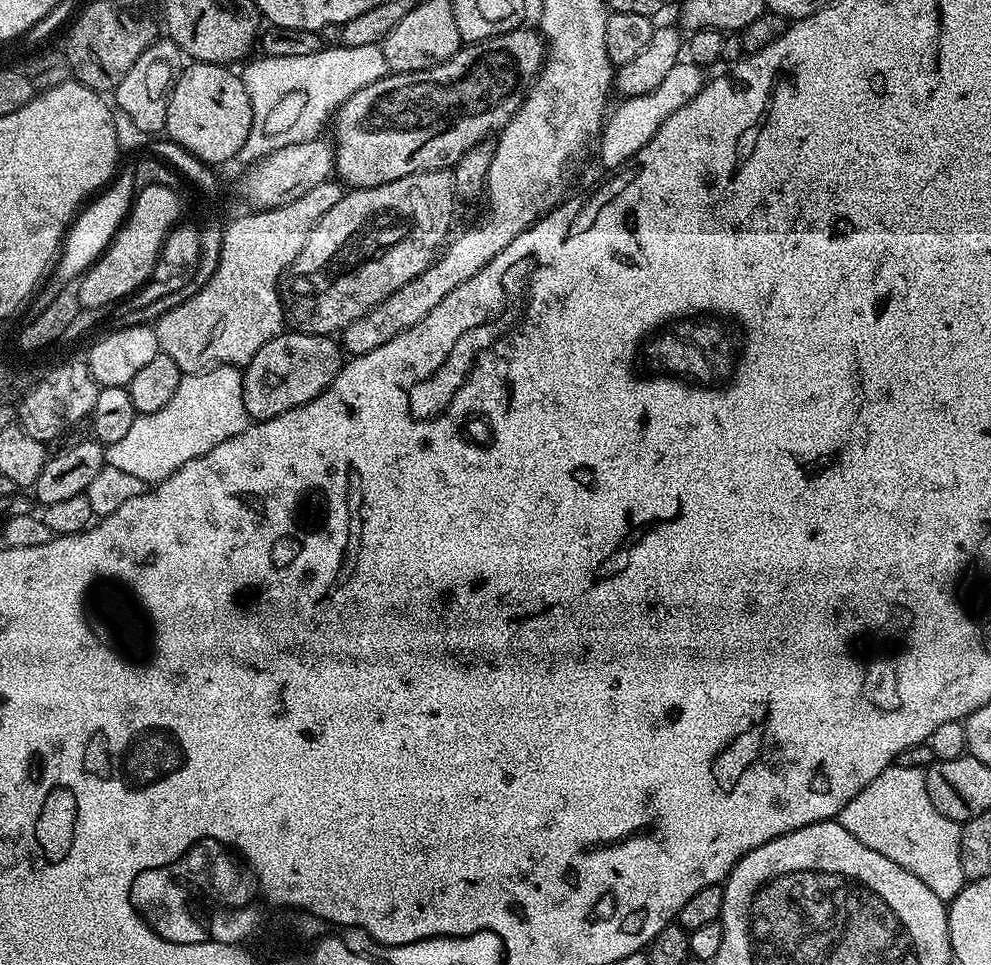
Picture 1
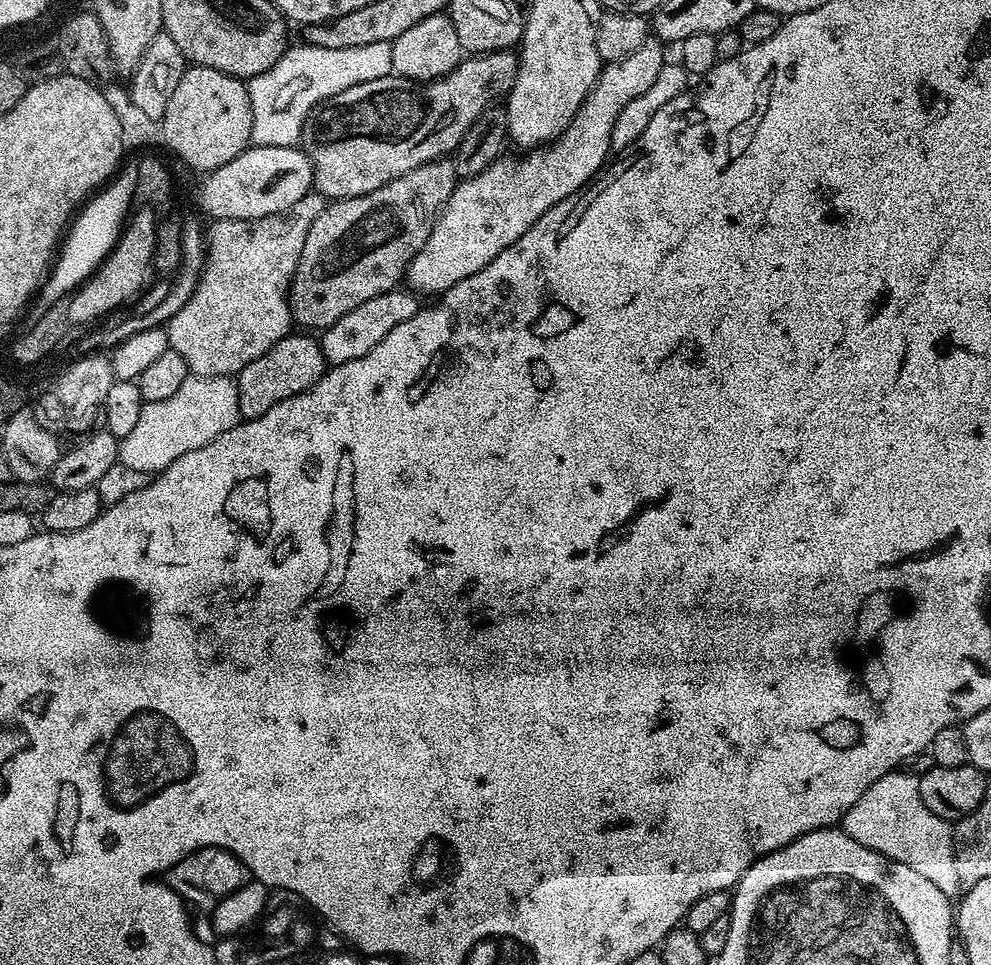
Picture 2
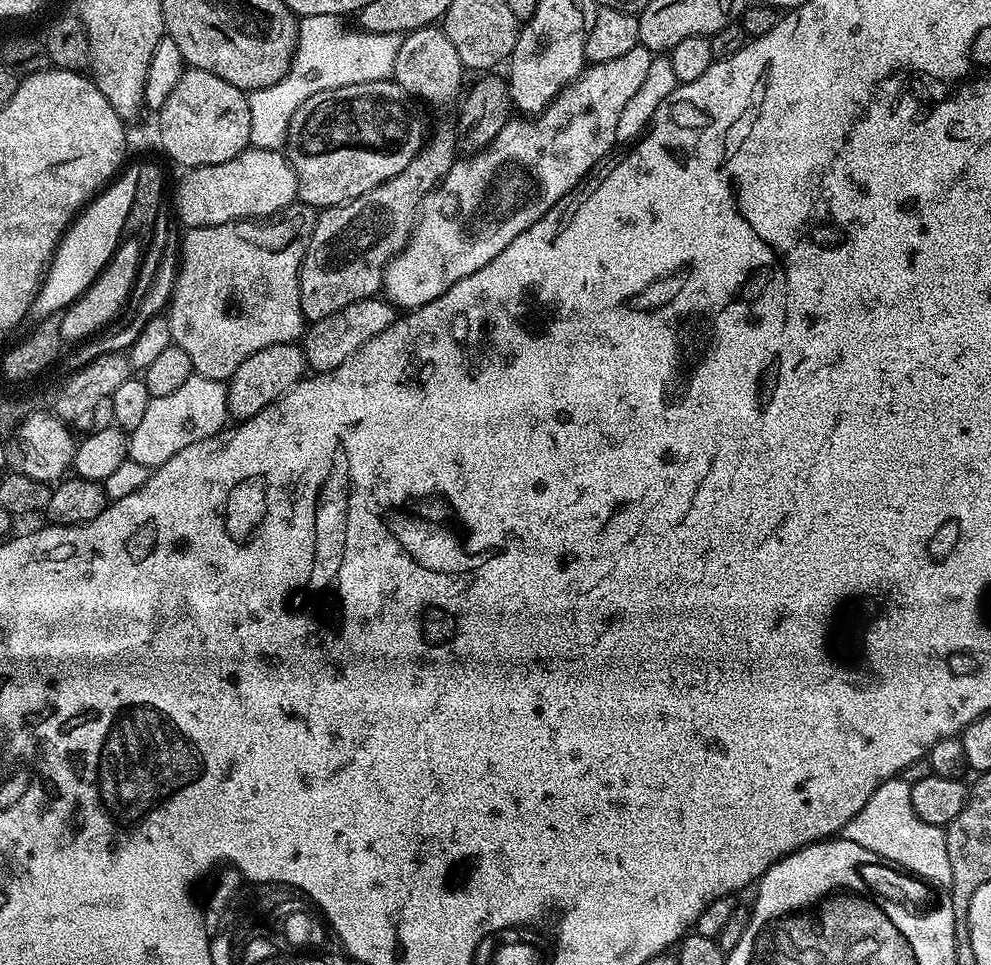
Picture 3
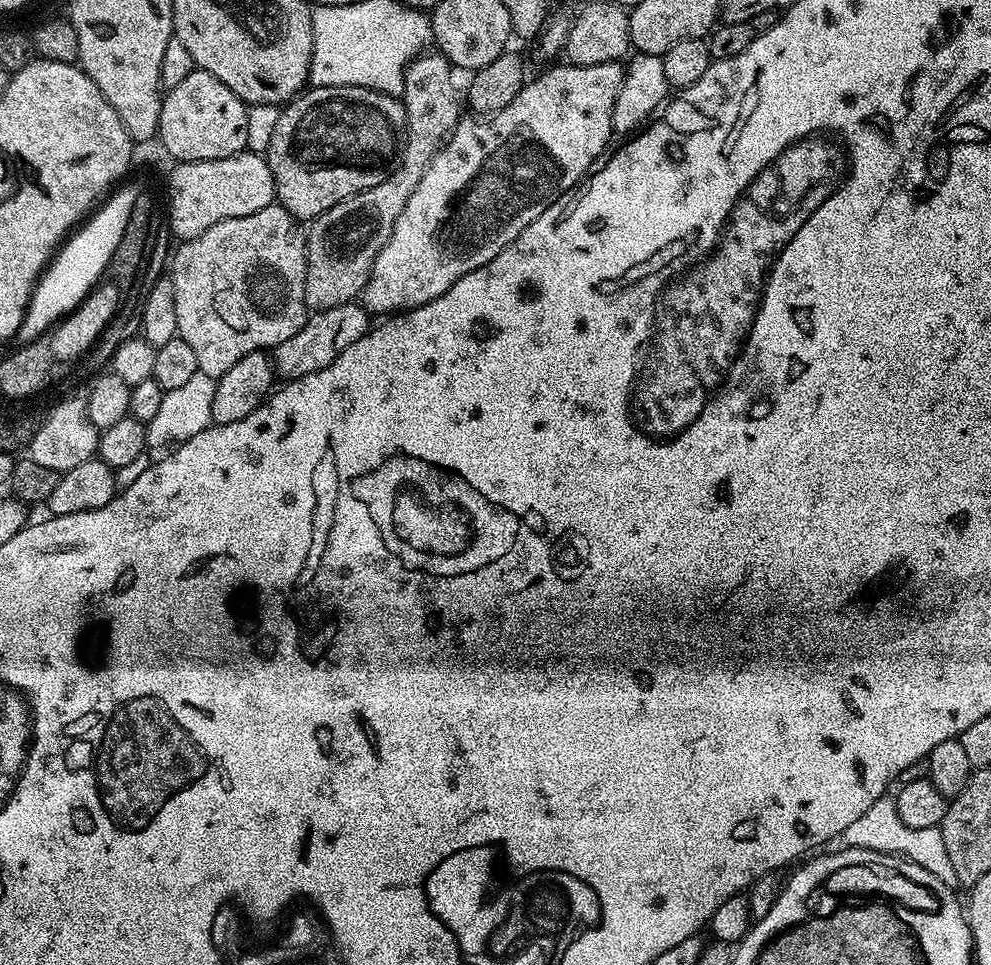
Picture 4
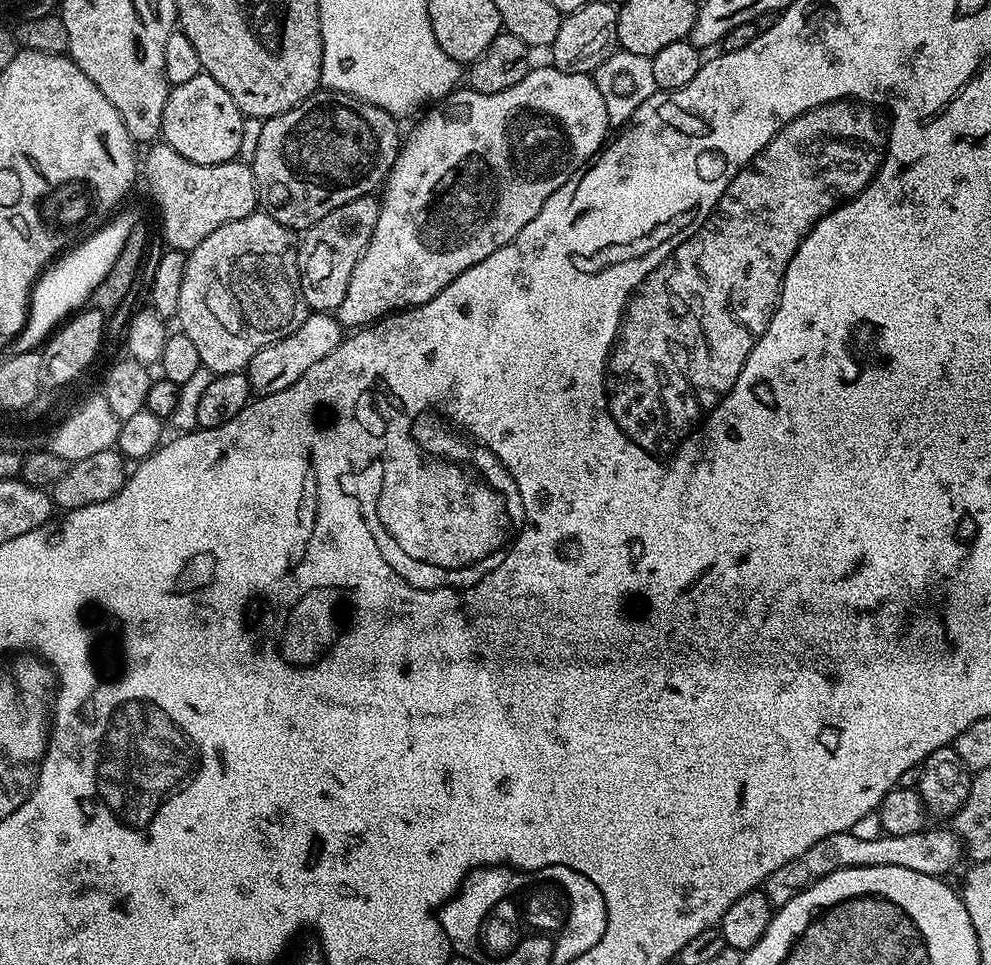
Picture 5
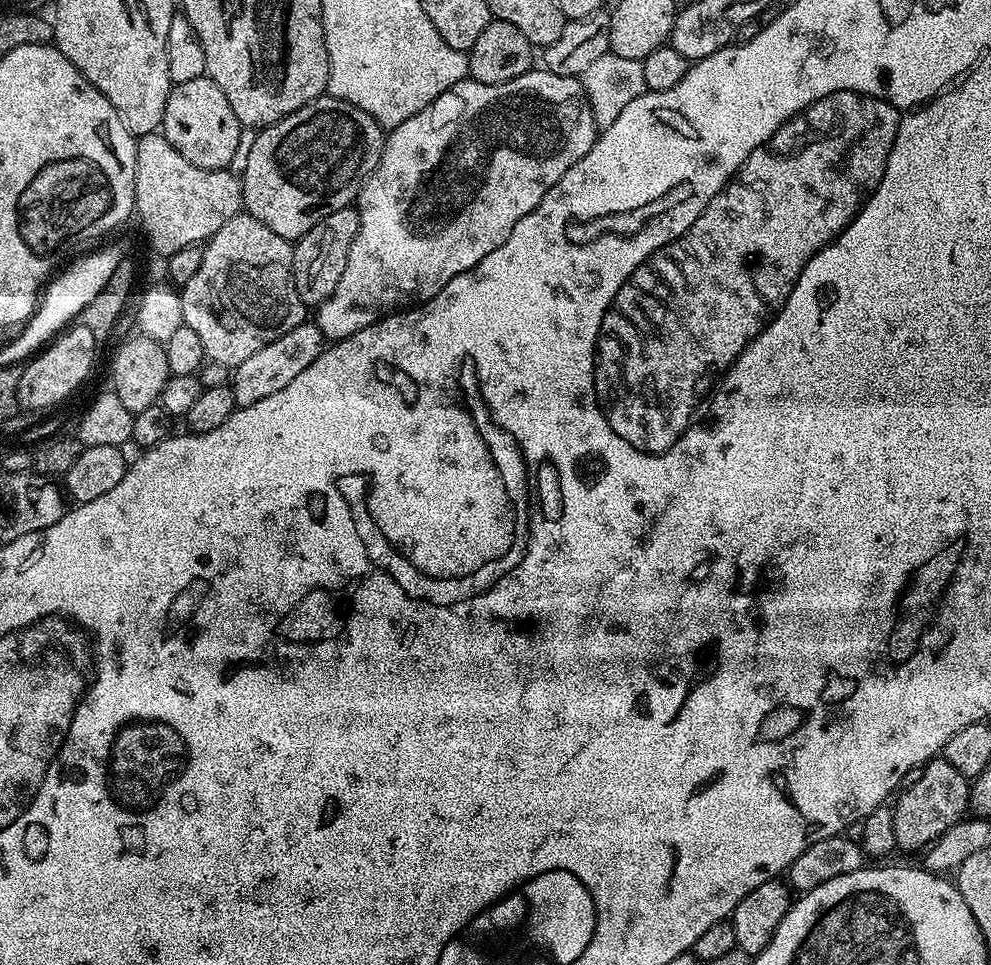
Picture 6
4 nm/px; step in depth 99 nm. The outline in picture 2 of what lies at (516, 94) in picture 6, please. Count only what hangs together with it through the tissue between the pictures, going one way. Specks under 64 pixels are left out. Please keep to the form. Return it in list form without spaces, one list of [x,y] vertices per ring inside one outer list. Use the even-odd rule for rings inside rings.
[[[649,38],[646,42],[642,42],[642,46],[638,46],[638,50],[634,50],[634,54],[607,61],[600,69],[596,85],[590,89],[572,121],[547,147],[537,146],[525,151],[517,160],[508,156],[509,154],[501,155],[499,160],[486,166],[482,174],[461,179],[441,208],[440,215],[436,217],[436,225],[432,228],[430,238],[426,238],[426,246],[422,246],[422,250],[418,250],[418,254],[409,262],[406,273],[407,287],[416,294],[421,294],[420,292],[442,294],[450,290],[450,286],[482,270],[495,256],[502,254],[502,250],[518,242],[518,238],[522,238],[522,234],[526,234],[526,230],[530,230],[530,226],[534,226],[534,222],[538,222],[538,218],[542,218],[546,210],[555,208],[558,202],[575,197],[577,195],[575,192],[603,166],[604,159],[607,158],[608,152],[610,153],[614,122],[618,122],[622,106],[634,102],[638,94],[646,94],[646,90],[654,86],[658,70],[662,70],[662,66],[666,63],[664,48],[665,45],[661,41]]]

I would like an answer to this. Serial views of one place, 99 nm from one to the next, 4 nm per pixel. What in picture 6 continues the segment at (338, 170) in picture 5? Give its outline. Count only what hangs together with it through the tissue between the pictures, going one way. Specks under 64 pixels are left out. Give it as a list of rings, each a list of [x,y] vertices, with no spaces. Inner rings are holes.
[[[327,94],[310,101],[294,110],[294,114],[256,132],[254,146],[246,149],[248,157],[244,160],[242,171],[243,211],[270,226],[274,234],[282,234],[282,238],[293,242],[300,240],[314,230],[326,214],[334,214],[334,210],[347,208],[355,201],[366,178],[382,158],[385,139],[385,129],[370,114],[366,114],[366,110],[358,110],[358,106]]]

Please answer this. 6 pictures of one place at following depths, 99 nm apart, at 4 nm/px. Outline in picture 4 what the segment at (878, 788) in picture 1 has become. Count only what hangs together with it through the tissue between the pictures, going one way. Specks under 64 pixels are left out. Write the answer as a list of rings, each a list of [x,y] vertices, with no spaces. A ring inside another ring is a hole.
[[[885,794],[861,814],[850,826],[846,826],[842,837],[843,843],[850,848],[865,848],[875,852],[886,852],[889,856],[898,856],[912,861],[913,864],[922,866],[922,870],[930,870],[934,878],[938,878],[944,884],[952,886],[956,884],[954,866],[946,855],[946,842],[942,842],[942,834],[939,828],[927,828],[926,830],[914,830],[914,826],[906,826],[902,818],[898,818],[895,799]]]

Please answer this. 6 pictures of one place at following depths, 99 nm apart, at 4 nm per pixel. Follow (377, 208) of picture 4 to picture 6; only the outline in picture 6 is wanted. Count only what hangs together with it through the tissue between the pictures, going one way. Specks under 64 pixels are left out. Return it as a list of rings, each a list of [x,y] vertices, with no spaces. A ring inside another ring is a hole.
[[[355,207],[334,210],[334,214],[326,214],[314,230],[310,230],[303,238],[295,241],[292,249],[292,277],[298,290],[298,298],[302,298],[305,306],[319,306],[334,294],[334,288],[342,279],[342,270],[346,270],[346,262],[350,254],[350,246],[354,242],[354,234],[358,234],[360,216]]]

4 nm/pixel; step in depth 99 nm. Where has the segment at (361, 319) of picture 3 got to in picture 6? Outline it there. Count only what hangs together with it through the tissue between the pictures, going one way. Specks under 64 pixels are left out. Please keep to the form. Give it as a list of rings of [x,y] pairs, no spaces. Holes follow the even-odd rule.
[[[315,322],[299,324],[294,326],[294,330],[282,334],[282,338],[274,338],[270,346],[262,346],[262,350],[250,354],[246,362],[231,369],[230,387],[234,394],[234,402],[237,406],[245,408],[254,406],[254,402],[270,394],[278,394],[278,390],[290,386],[290,382],[294,382],[294,378],[298,378],[298,374],[302,374],[302,370],[306,370],[306,366],[310,366],[310,362],[314,362],[314,358],[318,358],[318,354],[322,354],[325,347],[324,335]]]

